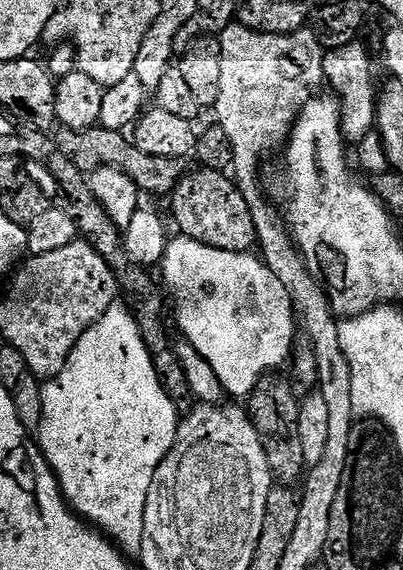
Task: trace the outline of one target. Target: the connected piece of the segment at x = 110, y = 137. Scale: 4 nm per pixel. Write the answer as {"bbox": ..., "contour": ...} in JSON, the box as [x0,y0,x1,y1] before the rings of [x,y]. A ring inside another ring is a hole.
{"bbox":[54,126,191,197],"contour":[[[100,126],[91,127],[85,131],[60,128],[54,140],[61,149],[61,153],[68,156],[73,165],[81,169],[84,174],[90,175],[101,167],[116,167],[119,171],[125,172],[138,185],[140,192],[146,196],[149,194],[169,197],[191,169],[188,158],[150,156],[149,153],[142,153],[137,149],[134,142],[124,132]]]}

